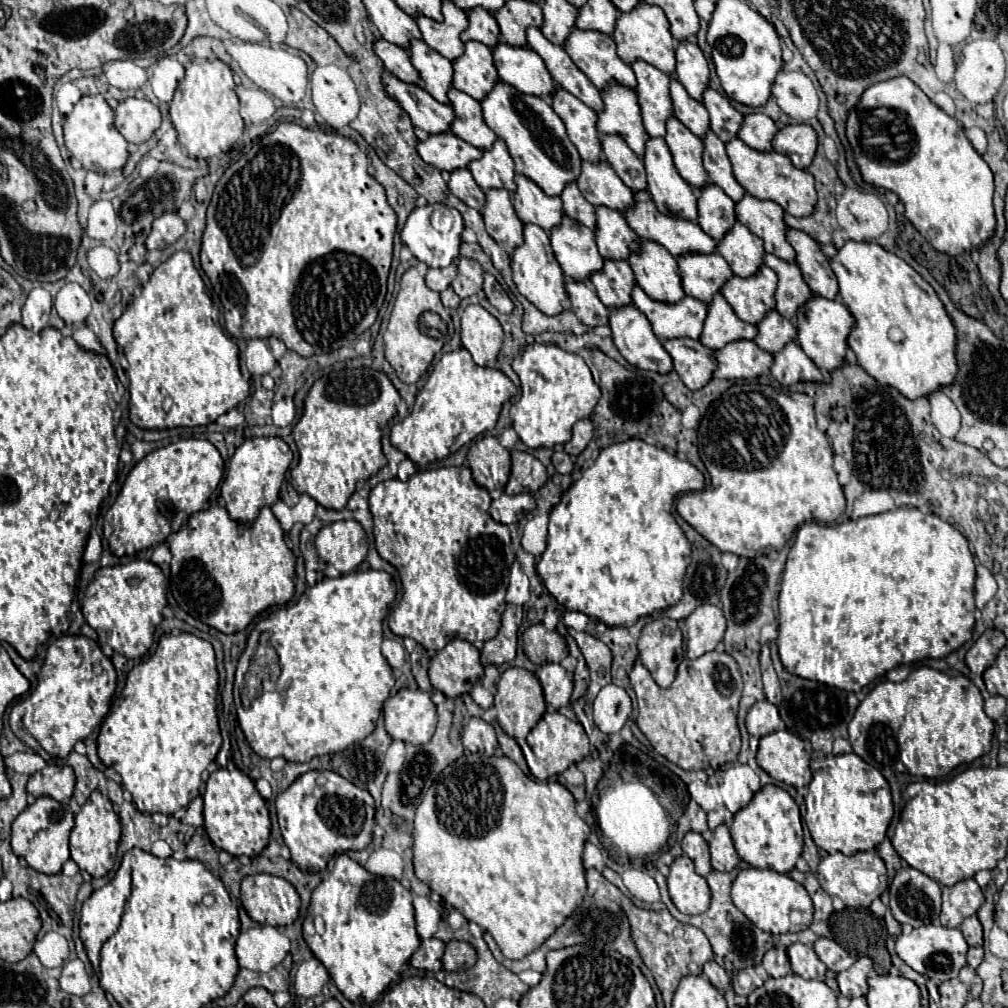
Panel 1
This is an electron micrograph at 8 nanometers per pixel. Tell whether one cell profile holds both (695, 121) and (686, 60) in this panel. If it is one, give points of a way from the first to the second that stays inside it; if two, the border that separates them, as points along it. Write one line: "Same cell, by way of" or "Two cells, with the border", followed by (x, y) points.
Two cells, with the border (674, 75), (693, 100), (703, 103)

